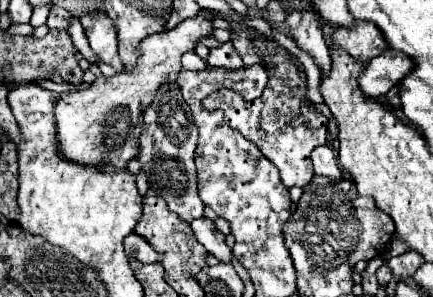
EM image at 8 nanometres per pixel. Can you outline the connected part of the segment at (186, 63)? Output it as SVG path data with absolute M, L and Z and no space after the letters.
M186 52L182 56L182 66L186 70L202 70L202 68L206 68L206 62L200 56L196 56L196 52Z

